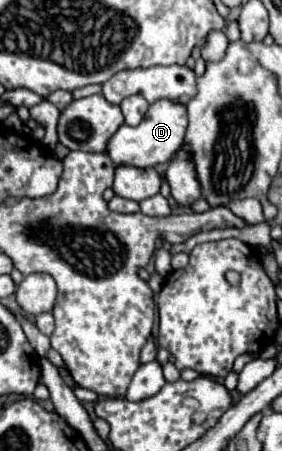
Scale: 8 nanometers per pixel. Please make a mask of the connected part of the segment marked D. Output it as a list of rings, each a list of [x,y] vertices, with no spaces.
[[[157,100],[149,106],[145,118],[139,126],[119,126],[119,130],[113,134],[113,138],[107,144],[107,156],[113,160],[113,164],[129,164],[137,168],[151,168],[161,162],[169,162],[177,150],[183,146],[183,136],[187,128],[187,108],[185,104],[179,104],[175,100]]]

